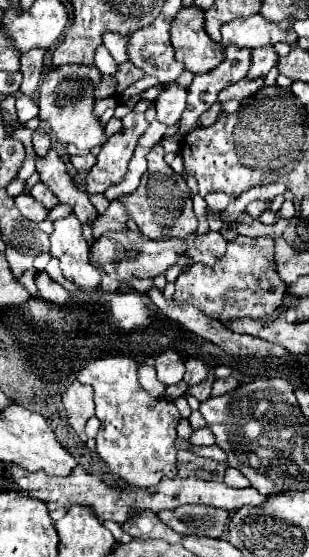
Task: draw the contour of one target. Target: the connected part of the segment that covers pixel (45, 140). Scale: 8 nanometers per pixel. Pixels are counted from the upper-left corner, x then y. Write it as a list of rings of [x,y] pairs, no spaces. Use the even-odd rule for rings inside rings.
[[[34,132],[32,142],[34,142],[34,148],[36,148],[36,154],[40,154],[40,156],[44,156],[44,154],[52,148],[50,138],[48,138],[48,136],[44,136],[44,134],[38,134],[38,132]]]

